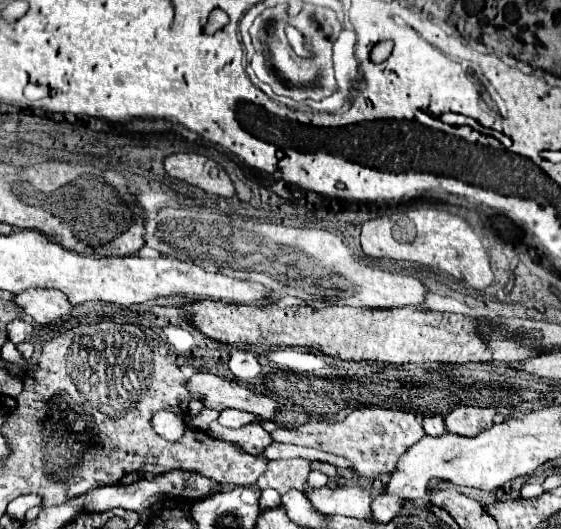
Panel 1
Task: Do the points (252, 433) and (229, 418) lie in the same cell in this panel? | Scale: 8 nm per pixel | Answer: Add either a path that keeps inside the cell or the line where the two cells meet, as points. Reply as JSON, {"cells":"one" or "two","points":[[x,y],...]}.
{"cells":"two","points":[[221,426],[230,429],[237,429],[241,426],[246,426],[250,423],[256,423]]}

